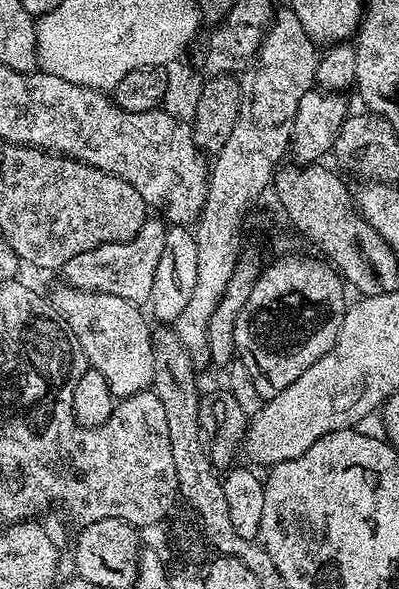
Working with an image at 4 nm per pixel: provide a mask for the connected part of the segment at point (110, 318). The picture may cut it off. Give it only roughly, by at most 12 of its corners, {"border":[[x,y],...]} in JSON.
{"border":[[65,289],[52,306],[115,400],[154,381],[143,308]]}

